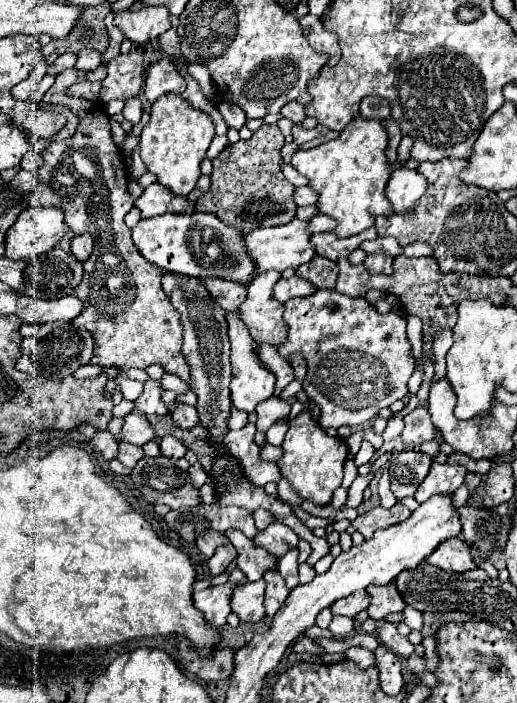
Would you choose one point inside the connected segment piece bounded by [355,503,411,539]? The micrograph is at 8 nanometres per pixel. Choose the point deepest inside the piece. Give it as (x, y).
(367, 523)

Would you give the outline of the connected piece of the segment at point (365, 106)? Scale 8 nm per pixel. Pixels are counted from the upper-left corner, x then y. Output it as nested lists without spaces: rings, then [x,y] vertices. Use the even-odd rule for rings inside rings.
[[[368,96],[362,100],[359,112],[366,119],[383,120],[390,117],[391,108],[387,100],[377,96]]]

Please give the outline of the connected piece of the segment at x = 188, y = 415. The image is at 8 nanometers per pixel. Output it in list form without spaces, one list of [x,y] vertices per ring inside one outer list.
[[[177,403],[177,407],[171,411],[171,419],[179,429],[191,429],[199,423],[195,407],[187,403]]]

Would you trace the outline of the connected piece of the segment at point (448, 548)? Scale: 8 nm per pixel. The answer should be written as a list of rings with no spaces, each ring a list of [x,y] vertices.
[[[459,537],[439,543],[439,547],[431,555],[425,557],[425,561],[443,571],[455,571],[455,573],[467,573],[475,569],[469,545],[461,541]]]

